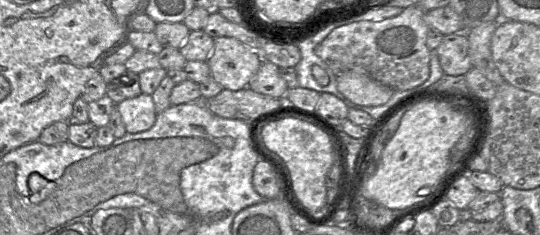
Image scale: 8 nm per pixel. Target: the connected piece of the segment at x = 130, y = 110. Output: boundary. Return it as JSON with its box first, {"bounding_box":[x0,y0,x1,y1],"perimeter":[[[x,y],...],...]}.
{"bounding_box":[116,93,157,134],"perimeter":[[[141,93],[116,105],[127,133],[136,134],[149,130],[155,123],[157,113],[152,95]]]}

